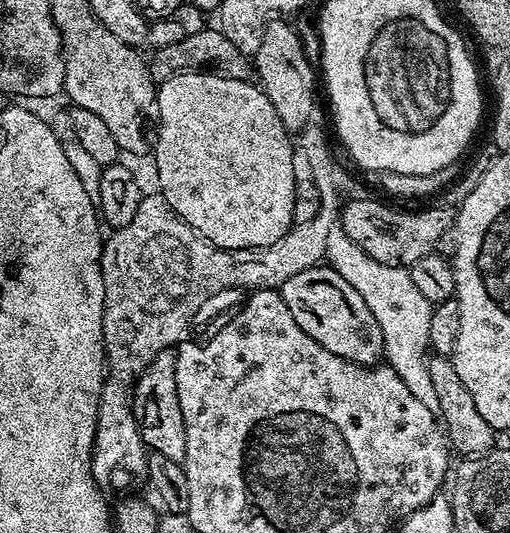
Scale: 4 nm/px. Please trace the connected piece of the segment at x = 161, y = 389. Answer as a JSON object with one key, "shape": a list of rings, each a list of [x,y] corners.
{"shape":[[[170,351],[162,352],[139,377],[135,383],[133,403],[148,449],[181,462],[185,458],[185,418],[181,418],[181,402],[177,402],[177,362]]]}

